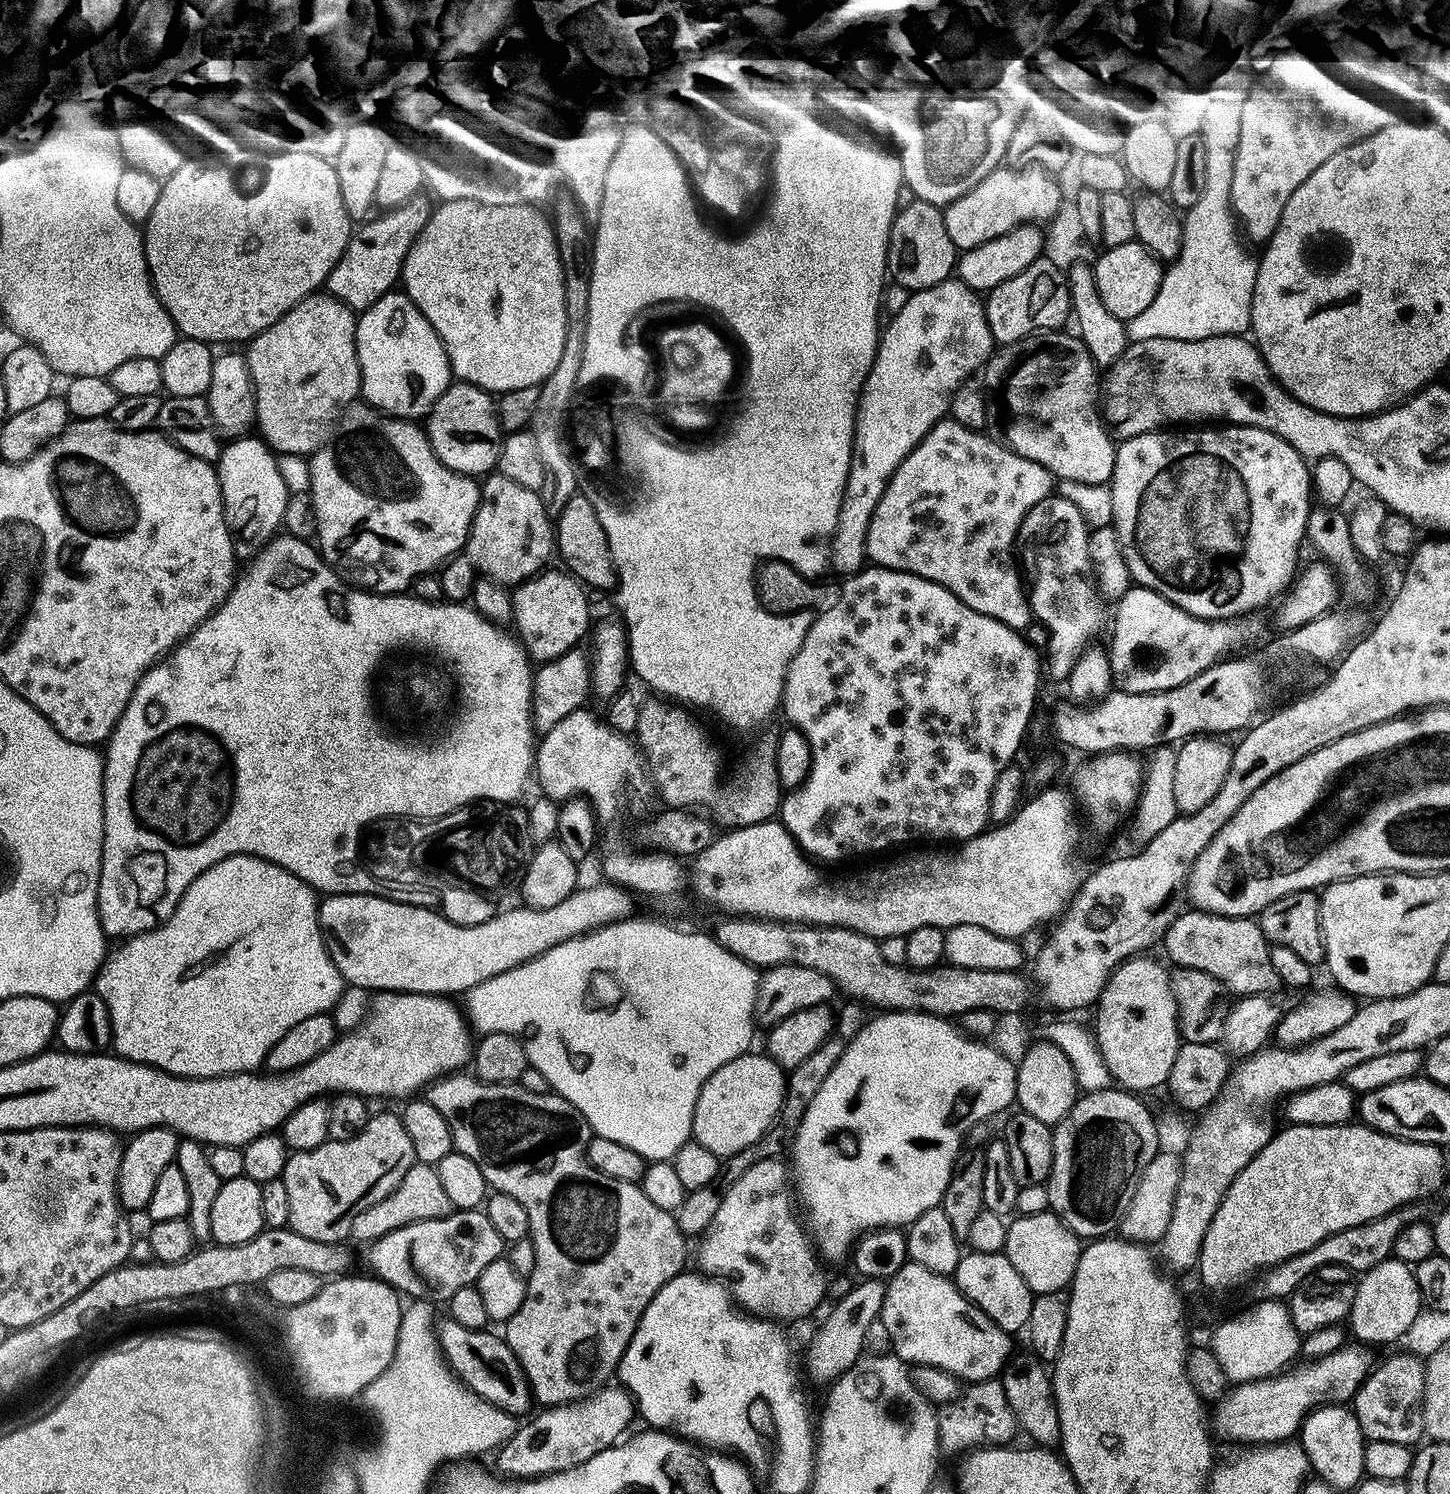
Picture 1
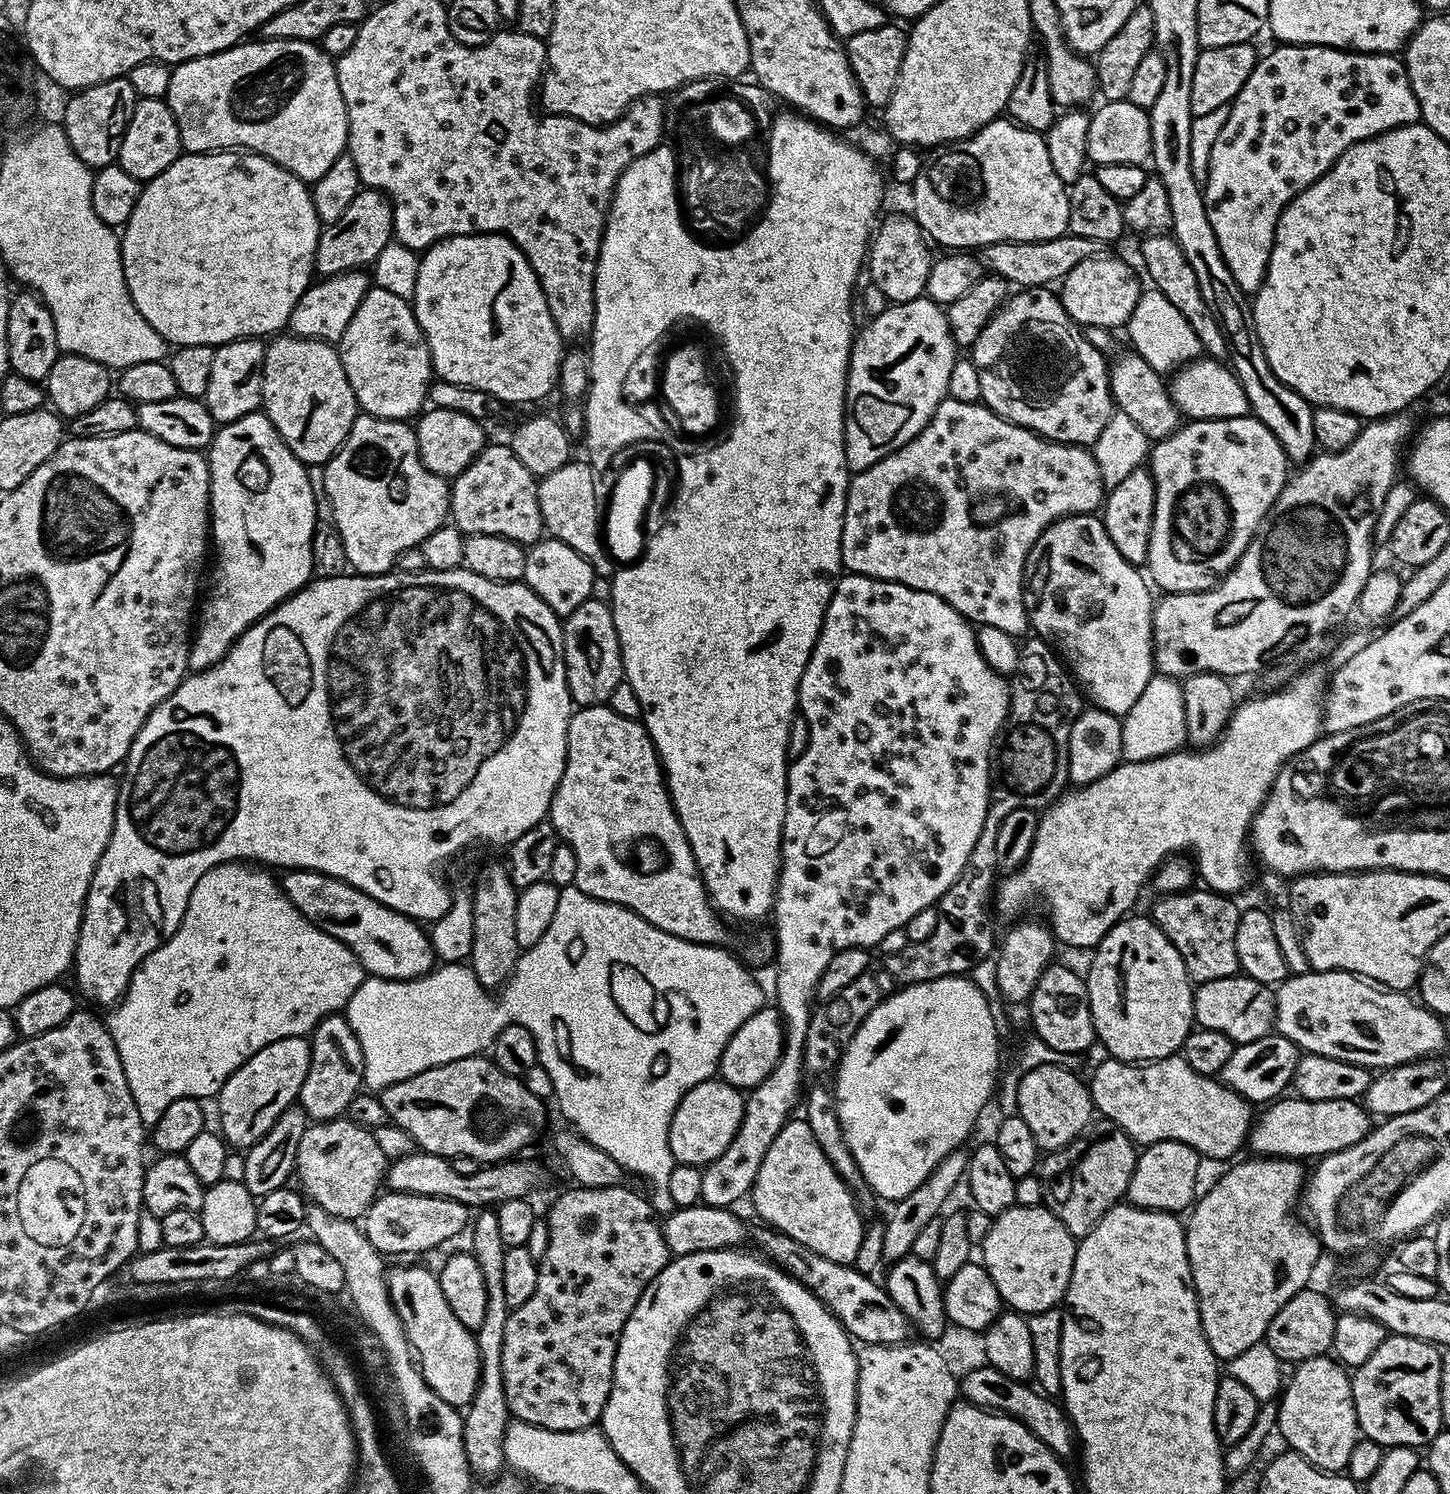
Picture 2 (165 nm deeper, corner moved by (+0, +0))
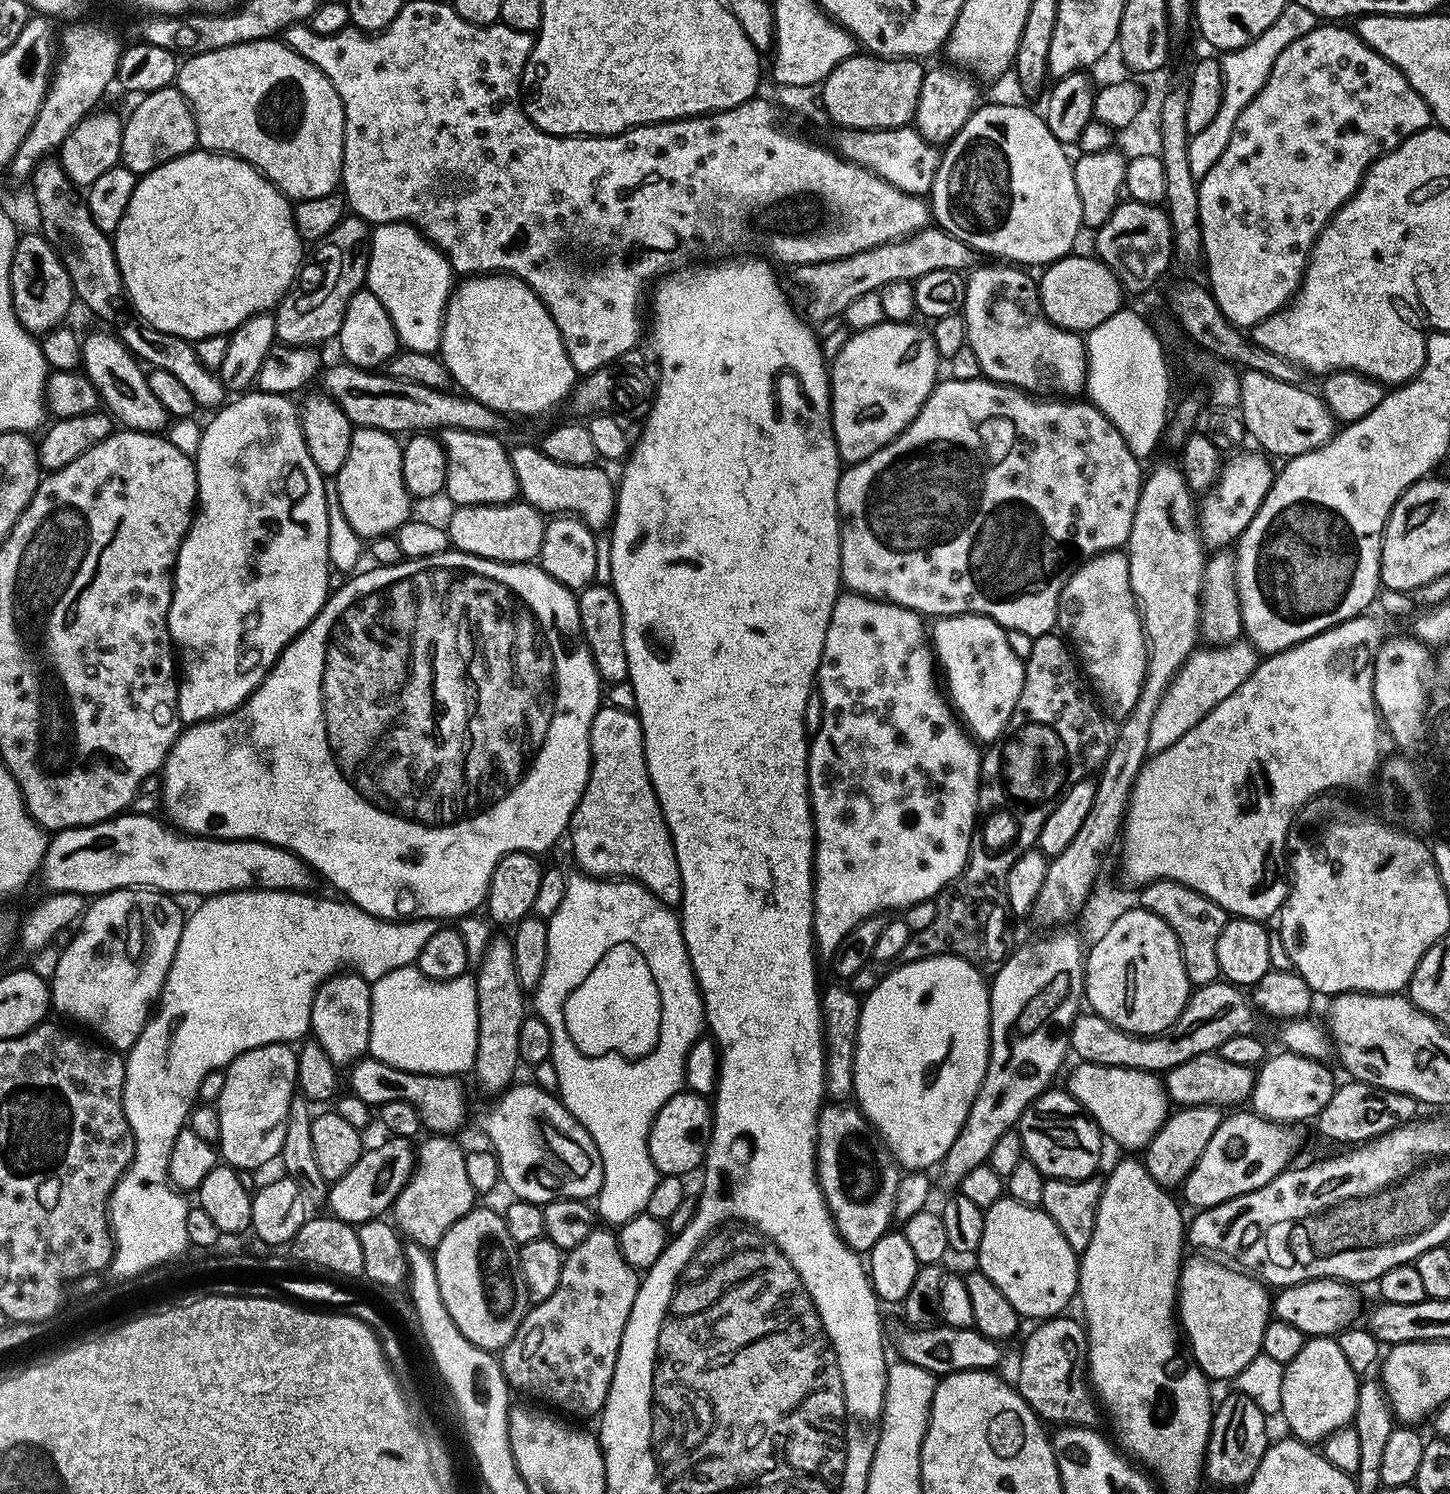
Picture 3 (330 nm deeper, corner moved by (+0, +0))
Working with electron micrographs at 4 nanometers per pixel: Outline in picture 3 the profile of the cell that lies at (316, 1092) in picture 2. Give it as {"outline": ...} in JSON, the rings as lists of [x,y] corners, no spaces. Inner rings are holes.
{"outline":[[[359,974],[331,976],[316,992],[310,1010],[310,1036],[330,1058],[333,1066],[351,1066],[369,1055],[372,990],[369,981]]]}

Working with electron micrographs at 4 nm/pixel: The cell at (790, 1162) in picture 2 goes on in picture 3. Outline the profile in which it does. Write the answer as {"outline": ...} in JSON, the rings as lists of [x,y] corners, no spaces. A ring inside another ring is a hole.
{"outline":[[[828,1102],[824,1107],[820,1109],[820,1117],[816,1119],[816,1178],[820,1188],[824,1192],[824,1200],[828,1203],[828,1212],[832,1215],[832,1220],[836,1223],[836,1232],[844,1239],[844,1243],[848,1247],[854,1249],[861,1254],[867,1254],[871,1252],[872,1247],[882,1239],[884,1235],[889,1231],[890,1225],[893,1223],[892,1211],[894,1210],[895,1202],[895,1190],[899,1184],[900,1177],[902,1175],[901,1169],[896,1166],[891,1166],[884,1173],[880,1173],[880,1164],[872,1157],[872,1140],[874,1141],[874,1132],[870,1127],[867,1120],[864,1119],[863,1112],[859,1107],[851,1106],[844,1102]]]}

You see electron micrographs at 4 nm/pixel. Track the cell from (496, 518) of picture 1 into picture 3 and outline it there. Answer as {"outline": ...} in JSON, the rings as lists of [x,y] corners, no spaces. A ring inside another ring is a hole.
{"outline":[[[446,428],[439,433],[438,439],[444,445],[444,452],[448,456],[446,466],[446,482],[444,492],[453,500],[453,505],[465,508],[466,506],[486,506],[487,504],[511,504],[520,496],[520,487],[516,471],[512,465],[509,449],[504,449],[499,435],[491,432],[471,432],[461,428]]]}

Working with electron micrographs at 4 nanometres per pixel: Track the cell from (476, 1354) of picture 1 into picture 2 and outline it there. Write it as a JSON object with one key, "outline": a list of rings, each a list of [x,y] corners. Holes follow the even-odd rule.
{"outline":[[[396,1268],[387,1273],[388,1293],[408,1335],[424,1380],[453,1408],[471,1404],[480,1384],[480,1354],[473,1329],[462,1326],[442,1294],[439,1275],[428,1268]]]}

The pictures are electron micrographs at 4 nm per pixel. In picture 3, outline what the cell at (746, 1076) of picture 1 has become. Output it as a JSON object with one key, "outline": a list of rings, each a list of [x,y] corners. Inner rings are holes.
{"outline":[[[682,1090],[678,1094],[674,1094],[674,1098],[670,1098],[670,1102],[666,1102],[666,1106],[662,1106],[658,1110],[658,1114],[652,1123],[652,1129],[648,1135],[648,1153],[654,1162],[657,1173],[660,1176],[678,1176],[687,1177],[687,1172],[692,1172],[701,1167],[704,1163],[704,1153],[706,1145],[710,1139],[712,1130],[712,1109],[709,1101],[705,1099],[699,1092],[691,1090]]]}

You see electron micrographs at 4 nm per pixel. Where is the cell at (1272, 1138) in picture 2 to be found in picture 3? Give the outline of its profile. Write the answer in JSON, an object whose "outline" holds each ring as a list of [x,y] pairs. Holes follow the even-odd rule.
{"outline":[[[1236,1110],[1233,1116],[1225,1115],[1221,1119],[1218,1130],[1214,1130],[1214,1138],[1206,1142],[1206,1150],[1202,1150],[1202,1158],[1190,1170],[1190,1174],[1184,1179],[1182,1193],[1184,1192],[1183,1203],[1193,1204],[1193,1209],[1203,1210],[1213,1208],[1219,1204],[1225,1204],[1228,1200],[1238,1198],[1242,1194],[1250,1194],[1266,1182],[1270,1182],[1279,1172],[1285,1171],[1289,1167],[1292,1155],[1300,1148],[1300,1143],[1304,1140],[1304,1132],[1299,1123],[1281,1122],[1270,1120],[1267,1116],[1258,1116],[1251,1110]]]}

